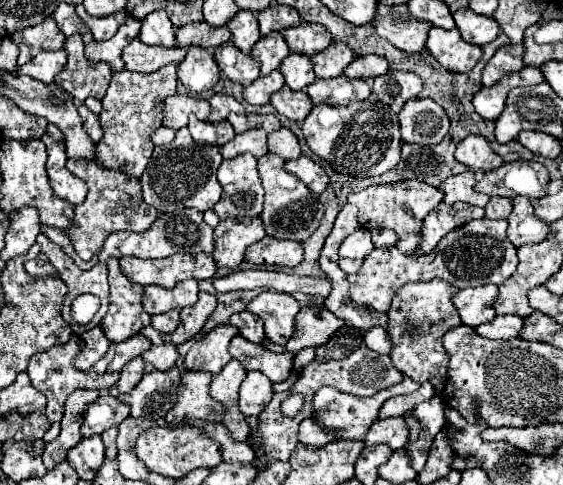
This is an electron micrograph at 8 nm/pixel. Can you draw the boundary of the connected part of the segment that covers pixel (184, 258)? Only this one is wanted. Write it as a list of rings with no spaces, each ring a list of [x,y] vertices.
[[[174,253],[164,259],[138,259],[138,257],[122,257],[120,259],[122,273],[146,287],[146,285],[160,285],[160,287],[174,287],[180,281],[190,277],[202,281],[212,279],[216,273],[214,259],[208,255],[182,255]]]

